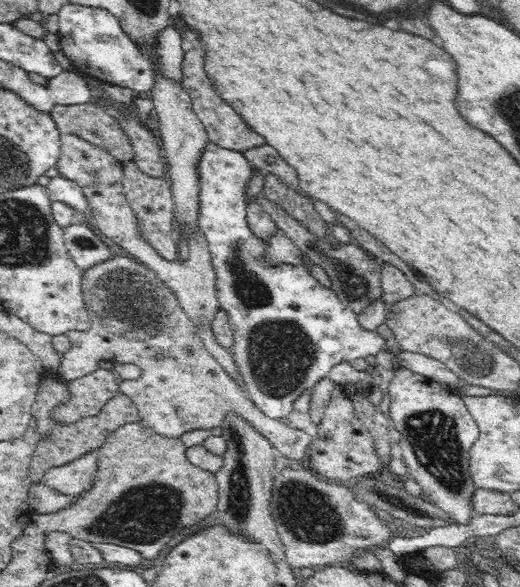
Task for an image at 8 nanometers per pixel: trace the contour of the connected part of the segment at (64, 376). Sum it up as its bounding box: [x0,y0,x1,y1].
[57,256,315,463]

